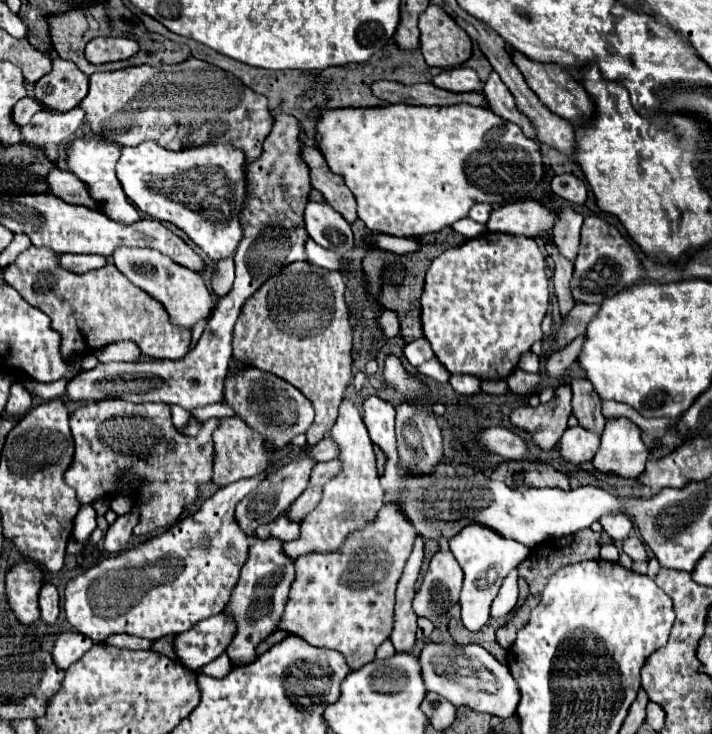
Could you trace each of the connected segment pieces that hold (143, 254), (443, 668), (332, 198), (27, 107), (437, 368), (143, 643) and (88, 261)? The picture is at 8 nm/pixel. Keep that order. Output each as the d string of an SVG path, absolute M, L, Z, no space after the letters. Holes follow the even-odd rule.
M118 248L118 252L114 252L114 256L112 256L112 264L132 284L146 290L150 296L154 296L158 302L162 302L166 312L170 314L172 324L192 328L200 318L212 314L214 300L212 300L210 290L202 282L200 274L172 262L168 256L160 254L158 250L150 250L150 248Z
M426 644L420 654L422 678L428 692L436 692L442 698L450 700L456 708L466 706L476 712L488 712L498 718L510 718L516 714L520 700L518 684L510 676L506 664L498 662L488 650L478 644L458 646L458 644ZM482 688L482 690L470 690Z
M302 144L300 156L310 170L310 186L318 190L336 212L340 212L350 224L354 224L356 222L356 200L354 200L354 194L346 188L344 180L328 168L324 156L320 154L316 146Z
M22 98L16 106L14 106L14 120L20 124L20 126L24 126L24 124L28 124L28 120L38 112L38 110L42 110L42 104L36 100L36 98Z
M432 358L432 360L428 360L426 364L419 366L417 371L422 374L422 376L426 376L426 378L432 378L432 380L436 380L436 382L444 382L446 368L444 368L436 358Z
M114 634L114 636L106 638L104 644L116 646L116 648L128 648L128 650L150 650L152 640L144 640L144 638L130 636L130 634Z
M62 254L60 264L62 264L62 268L68 268L74 274L84 274L84 272L106 266L108 260L102 260L102 256L70 256L70 254Z

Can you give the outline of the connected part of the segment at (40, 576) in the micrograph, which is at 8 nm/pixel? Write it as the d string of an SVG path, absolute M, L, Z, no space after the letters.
M16 562L6 574L6 602L22 626L40 618L38 592L44 584L44 570L34 562Z

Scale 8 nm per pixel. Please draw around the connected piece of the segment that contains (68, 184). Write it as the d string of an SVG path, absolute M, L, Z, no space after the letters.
M52 168L50 176L46 176L46 184L50 184L50 194L58 196L60 200L66 200L70 204L82 204L86 208L98 208L98 204L90 198L86 184L66 170Z

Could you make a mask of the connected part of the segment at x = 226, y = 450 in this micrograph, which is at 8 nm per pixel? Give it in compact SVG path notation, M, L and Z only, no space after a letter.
M238 416L222 418L220 426L214 430L212 437L216 451L214 454L212 482L218 488L224 488L230 482L236 482L236 480L242 480L242 478L252 478L258 472L264 472L266 468L270 468L270 464L274 464L274 460L276 460L276 450L266 448L266 442L258 436L258 432L250 430L246 426L246 422L238 420Z

